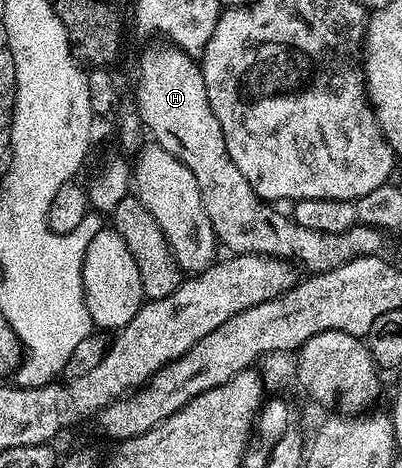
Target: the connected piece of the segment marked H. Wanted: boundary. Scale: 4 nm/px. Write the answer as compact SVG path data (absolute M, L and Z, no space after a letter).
M173 45L150 47L142 55L142 69L134 87L136 114L148 135L160 149L172 153L188 165L196 185L200 185L200 198L204 200L204 213L212 221L214 238L236 255L274 255L303 263L307 272L332 271L361 255L376 255L383 249L383 232L374 225L353 227L342 235L309 231L298 226L289 214L281 215L277 206L261 199L248 185L244 173L228 157L224 129L212 113L208 89L204 89L204 73L199 60Z

